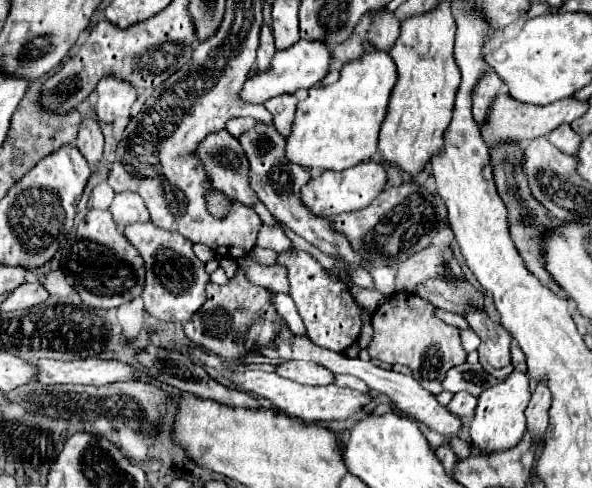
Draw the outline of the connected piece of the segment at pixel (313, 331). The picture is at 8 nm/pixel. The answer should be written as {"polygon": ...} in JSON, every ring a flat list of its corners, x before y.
{"polygon":[[301,250,279,254,277,262,289,268,291,282,289,296,295,300,297,310,307,326,307,338,313,340,317,346,335,352,345,352,351,344,355,344,363,324,361,324,361,306,353,300,349,288,339,280,327,278,321,264]]}

